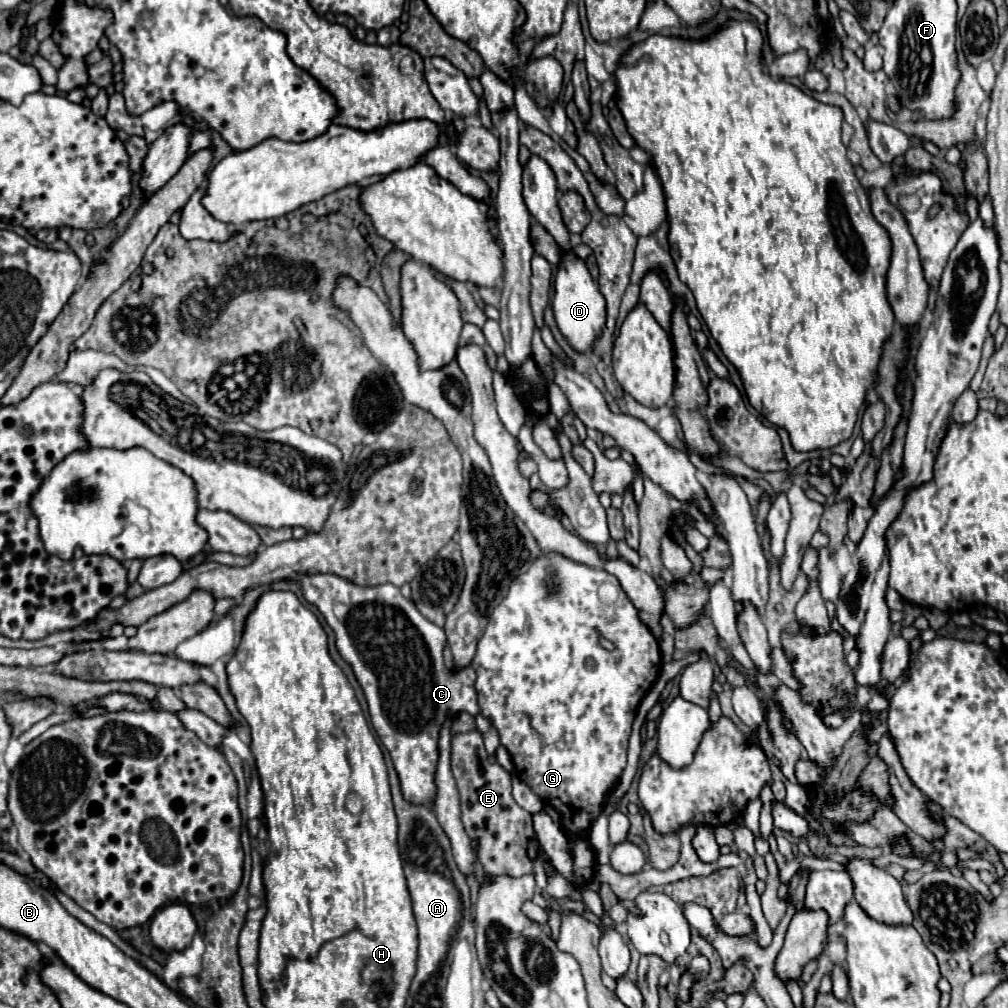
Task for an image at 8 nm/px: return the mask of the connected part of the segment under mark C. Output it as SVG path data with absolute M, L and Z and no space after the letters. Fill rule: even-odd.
M296 572L294 582L300 586L306 602L314 604L324 614L328 626L334 630L336 648L342 660L346 660L352 666L354 676L366 696L372 726L394 762L404 800L408 800L410 804L434 804L434 798L436 798L434 774L438 764L440 728L450 716L456 716L458 712L468 712L472 716L480 712L476 690L474 690L474 680L476 680L474 668L468 666L466 672L450 672L446 668L442 658L442 650L446 646L444 630L434 626L430 620L426 620L416 610L416 606L400 594L400 590L394 584L358 586L336 574L310 576L304 572ZM334 602L342 604L344 608L342 620L334 614Z

